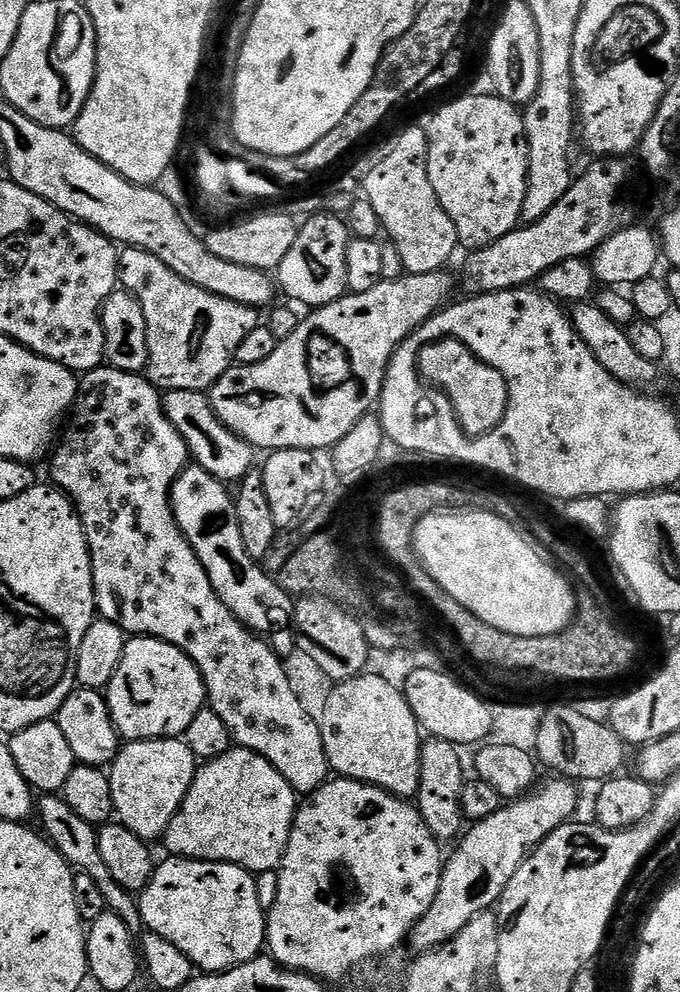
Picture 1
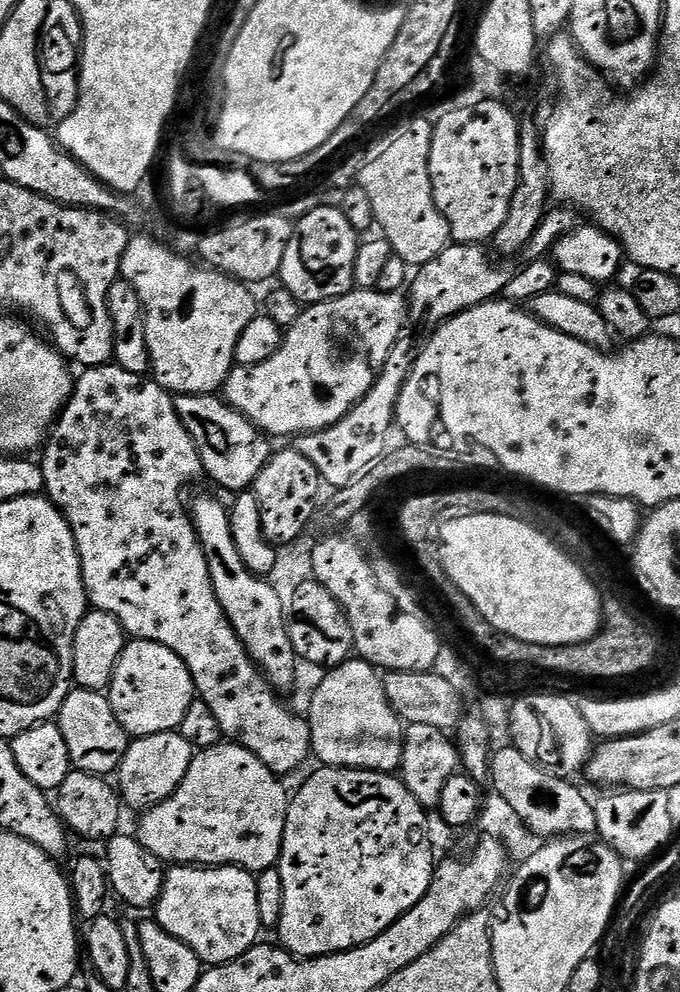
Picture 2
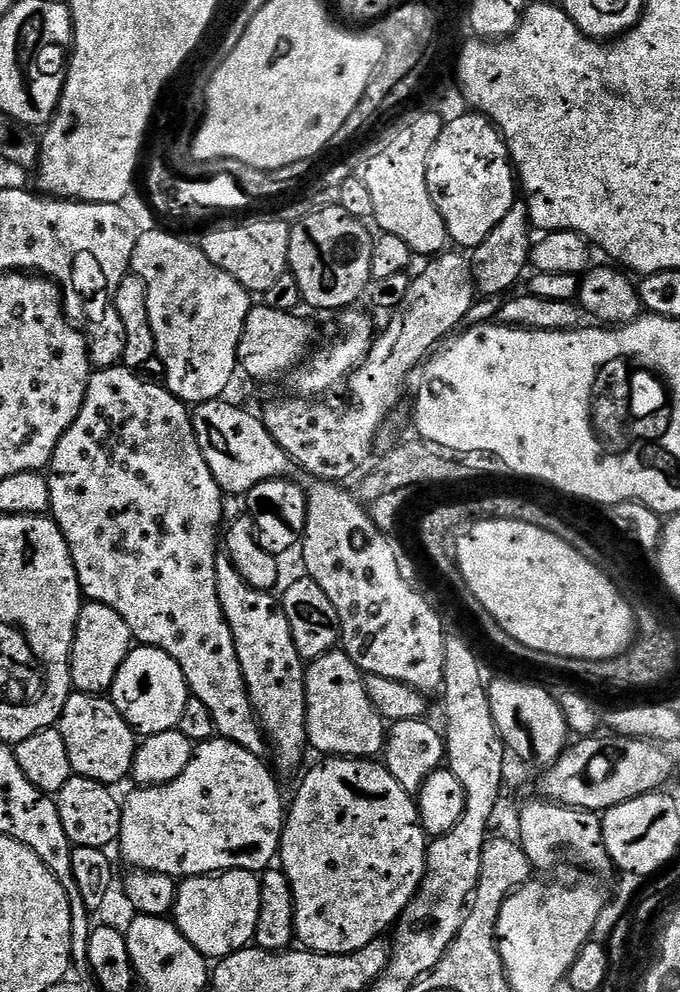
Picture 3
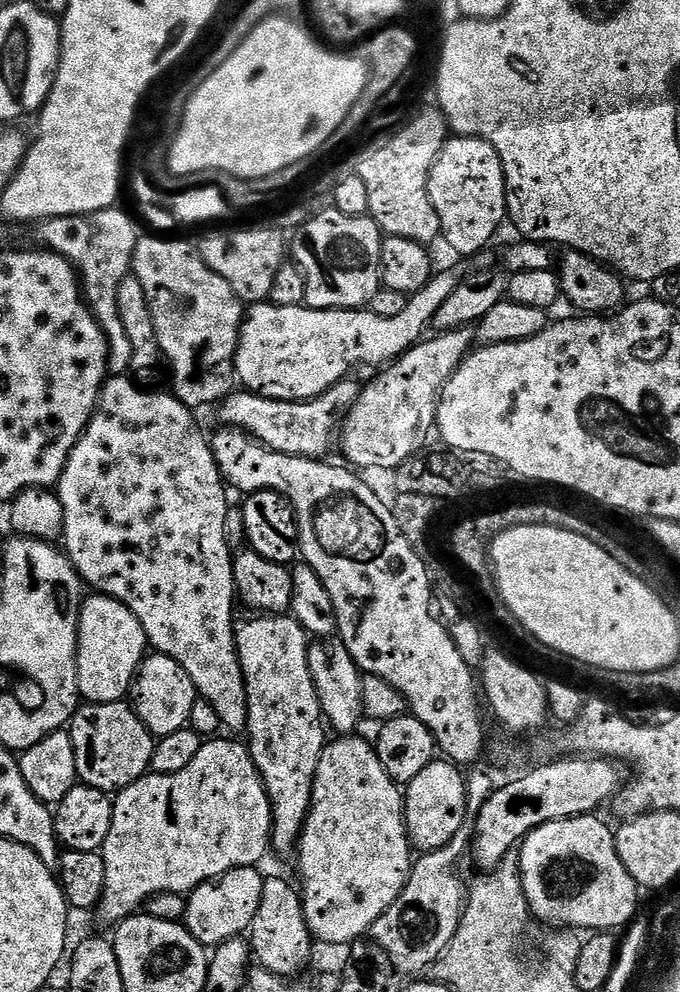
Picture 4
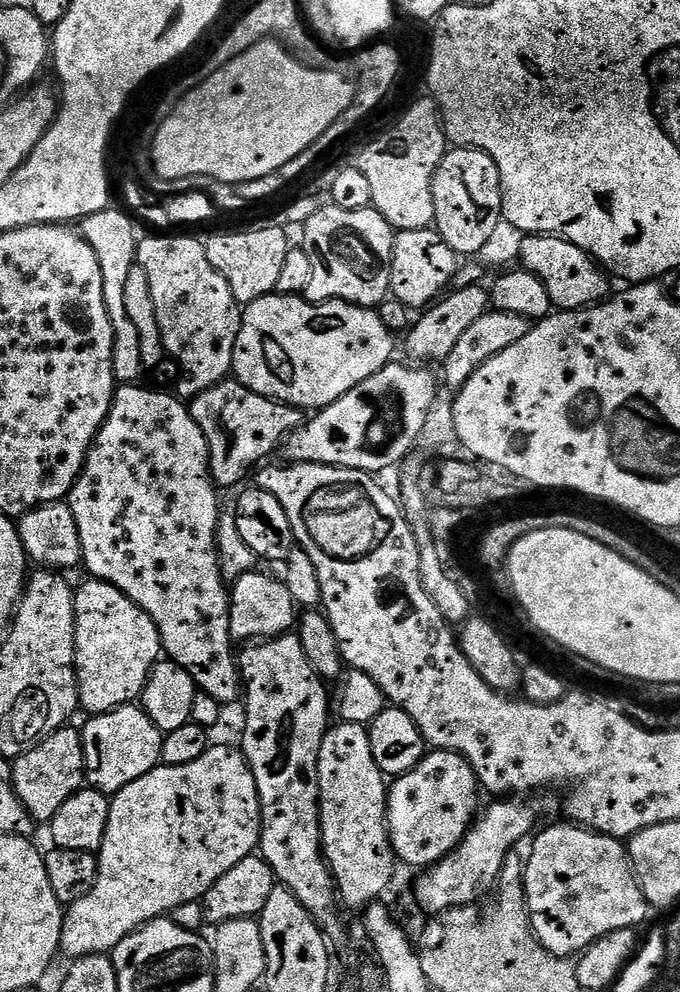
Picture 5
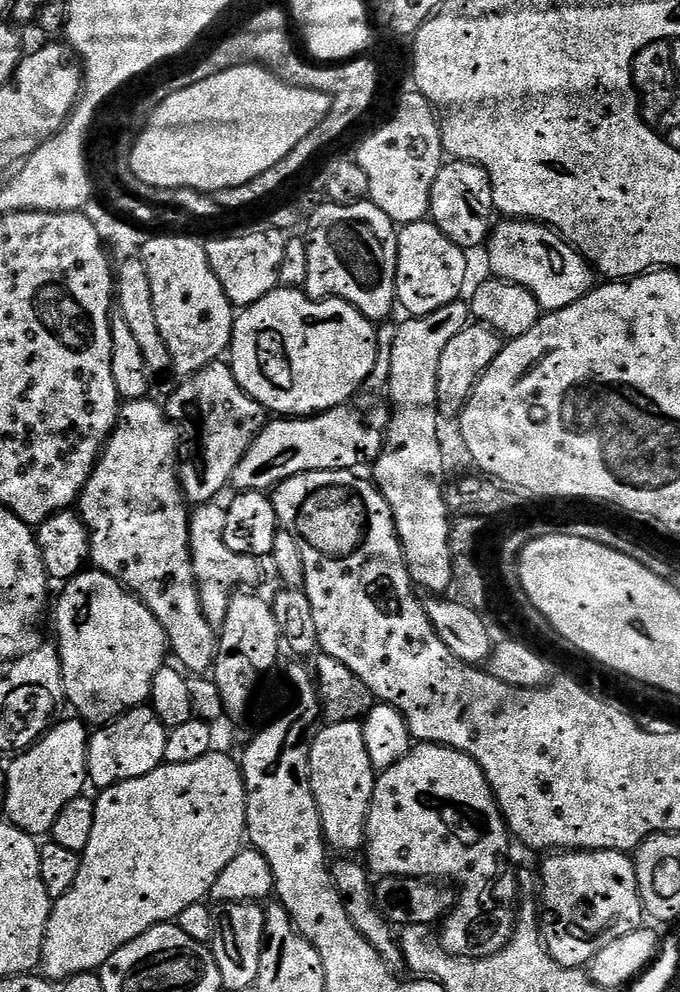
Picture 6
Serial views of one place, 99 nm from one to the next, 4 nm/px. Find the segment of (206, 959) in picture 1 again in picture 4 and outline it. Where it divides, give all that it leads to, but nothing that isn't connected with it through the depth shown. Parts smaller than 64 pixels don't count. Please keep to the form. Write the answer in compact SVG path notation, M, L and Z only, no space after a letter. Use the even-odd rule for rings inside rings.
M259 867L235 868L218 878L210 878L202 882L193 892L187 893L184 905L183 925L188 933L200 944L215 946L225 944L228 940L243 937L249 931L254 922L254 914L258 914L258 902L262 902L262 890L264 889L265 873L260 873Z

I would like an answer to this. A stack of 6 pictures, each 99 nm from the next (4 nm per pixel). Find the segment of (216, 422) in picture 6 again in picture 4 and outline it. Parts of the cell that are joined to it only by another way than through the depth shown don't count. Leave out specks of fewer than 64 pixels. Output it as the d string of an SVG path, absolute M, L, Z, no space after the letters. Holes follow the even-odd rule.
M352 378L339 380L330 390L318 394L309 400L275 400L260 396L256 392L247 390L233 390L219 401L216 416L220 419L219 423L224 426L235 426L247 432L253 440L260 441L270 450L281 452L287 456L301 456L318 460L327 457L327 452L334 448L334 441L338 436L338 429L341 427L342 418L348 415L353 402L356 401L356 395L360 393L361 385L355 384Z

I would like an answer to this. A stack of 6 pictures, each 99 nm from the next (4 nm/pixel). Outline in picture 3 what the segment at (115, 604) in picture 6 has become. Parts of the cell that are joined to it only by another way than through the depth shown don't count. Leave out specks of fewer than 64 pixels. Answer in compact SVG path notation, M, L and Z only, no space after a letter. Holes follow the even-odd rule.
M85 603L76 623L76 633L72 643L72 688L78 692L104 694L109 691L122 666L122 662L134 647L134 637L130 626L105 604Z

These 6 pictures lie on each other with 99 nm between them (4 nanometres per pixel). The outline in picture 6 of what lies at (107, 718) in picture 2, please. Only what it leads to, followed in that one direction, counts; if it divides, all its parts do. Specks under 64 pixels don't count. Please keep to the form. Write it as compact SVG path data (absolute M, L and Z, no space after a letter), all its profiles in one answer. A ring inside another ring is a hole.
M150 706L131 708L111 724L97 727L88 737L88 778L91 787L103 790L127 780L142 778L146 774L150 774L150 770L159 768L161 764L165 763L164 755L166 754L168 733L169 729L165 728L164 723L158 718L158 714Z

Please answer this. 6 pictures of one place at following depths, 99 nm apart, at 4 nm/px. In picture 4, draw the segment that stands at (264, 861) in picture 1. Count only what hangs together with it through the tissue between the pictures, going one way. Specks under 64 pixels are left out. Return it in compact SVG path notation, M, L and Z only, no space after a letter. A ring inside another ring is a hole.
M212 738L201 743L198 754L194 754L190 766L182 766L182 770L178 770L174 774L162 774L161 772L145 774L140 780L134 781L130 786L126 786L122 791L115 793L112 802L112 817L110 818L110 834L106 834L106 842L102 849L104 865L106 866L106 880L104 896L101 897L98 908L99 911L104 911L106 919L112 920L111 922L125 920L127 916L143 909L151 896L157 896L163 892L179 892L181 894L193 892L197 886L210 878L218 878L235 868L251 868L259 865L261 863L259 860L264 855L269 855L272 839L272 807L264 789L260 771L254 766L252 756L243 743L235 744L232 740L220 739Z

